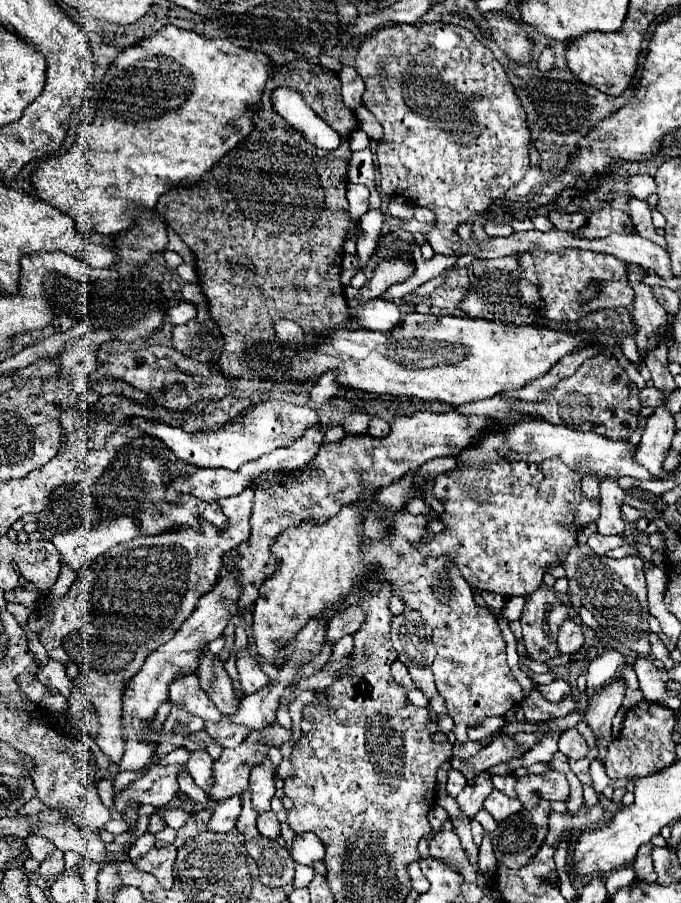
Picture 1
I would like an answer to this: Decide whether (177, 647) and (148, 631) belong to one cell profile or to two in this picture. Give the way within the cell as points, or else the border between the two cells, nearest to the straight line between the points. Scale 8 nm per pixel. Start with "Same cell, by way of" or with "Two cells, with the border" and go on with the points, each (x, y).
Two cells, with the border (145, 661), (155, 649), (161, 648), (161, 645), (170, 641), (186, 621)

